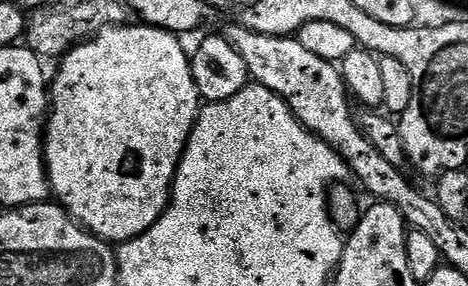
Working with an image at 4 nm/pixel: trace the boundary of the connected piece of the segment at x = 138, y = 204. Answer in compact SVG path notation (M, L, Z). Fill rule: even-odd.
M121 25L99 31L88 42L79 43L59 60L60 68L56 71L56 80L53 78L50 83L50 110L44 133L44 163L48 167L48 185L55 202L59 203L89 233L113 245L129 243L131 239L146 233L146 229L150 229L150 225L154 225L162 217L168 202L172 199L172 183L176 179L176 170L202 110L202 98L198 85L195 84L192 60L189 52L184 52L184 47L180 44L183 43L181 36L157 27L132 26Z

